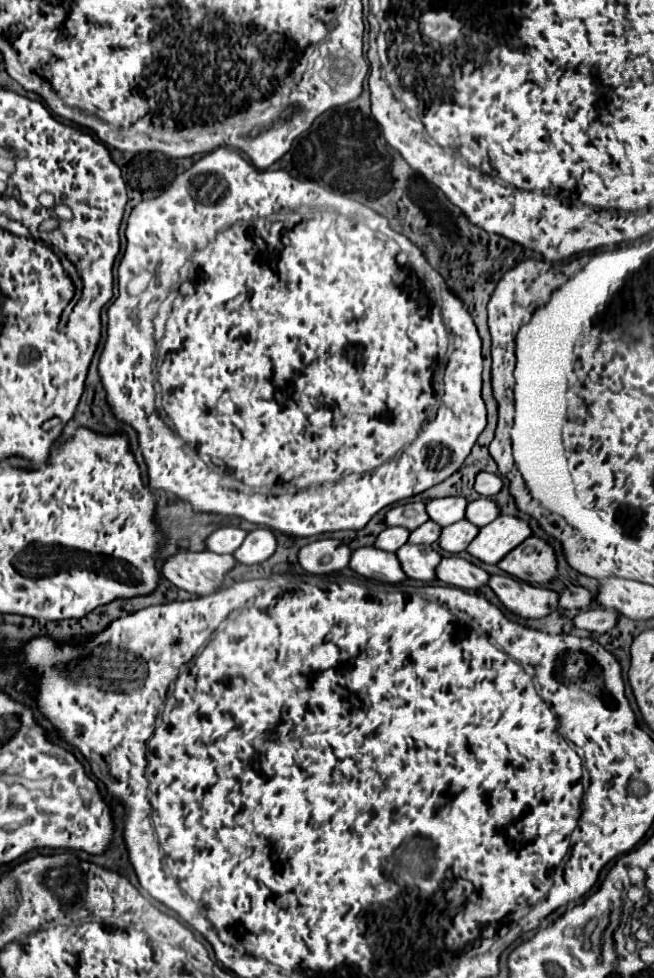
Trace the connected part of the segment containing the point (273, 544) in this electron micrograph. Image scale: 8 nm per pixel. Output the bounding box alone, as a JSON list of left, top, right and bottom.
[233,528,277,564]

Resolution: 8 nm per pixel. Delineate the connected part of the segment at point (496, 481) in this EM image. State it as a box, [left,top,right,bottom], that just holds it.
[475,472,503,496]

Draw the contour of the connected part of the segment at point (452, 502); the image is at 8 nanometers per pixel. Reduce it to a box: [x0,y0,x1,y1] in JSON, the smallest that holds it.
[427,496,469,526]

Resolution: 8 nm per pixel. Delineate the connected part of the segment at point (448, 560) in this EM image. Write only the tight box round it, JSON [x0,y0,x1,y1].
[437,554,491,590]

